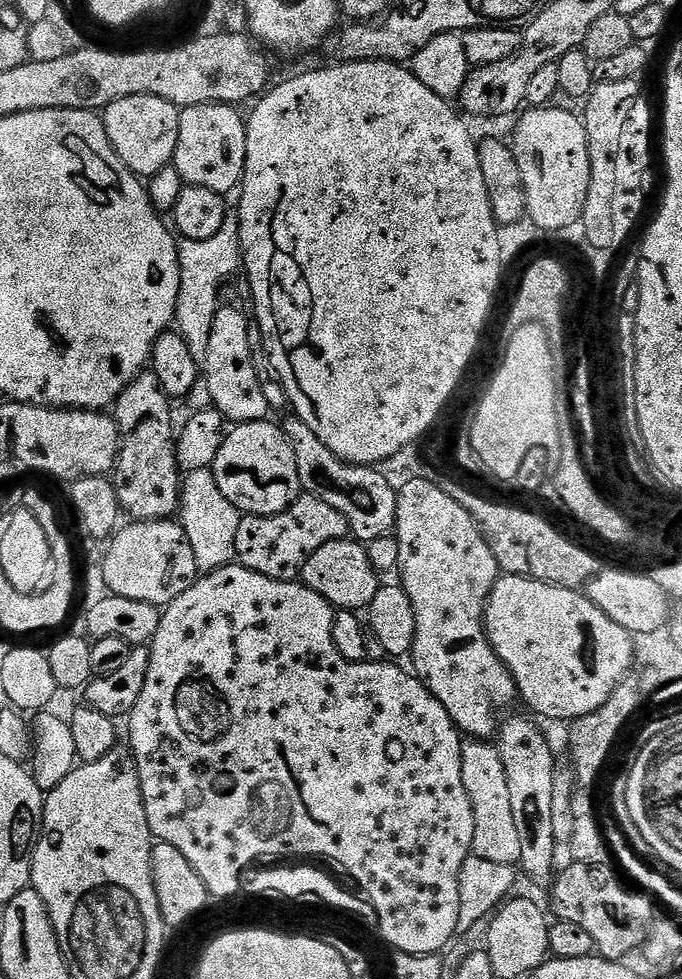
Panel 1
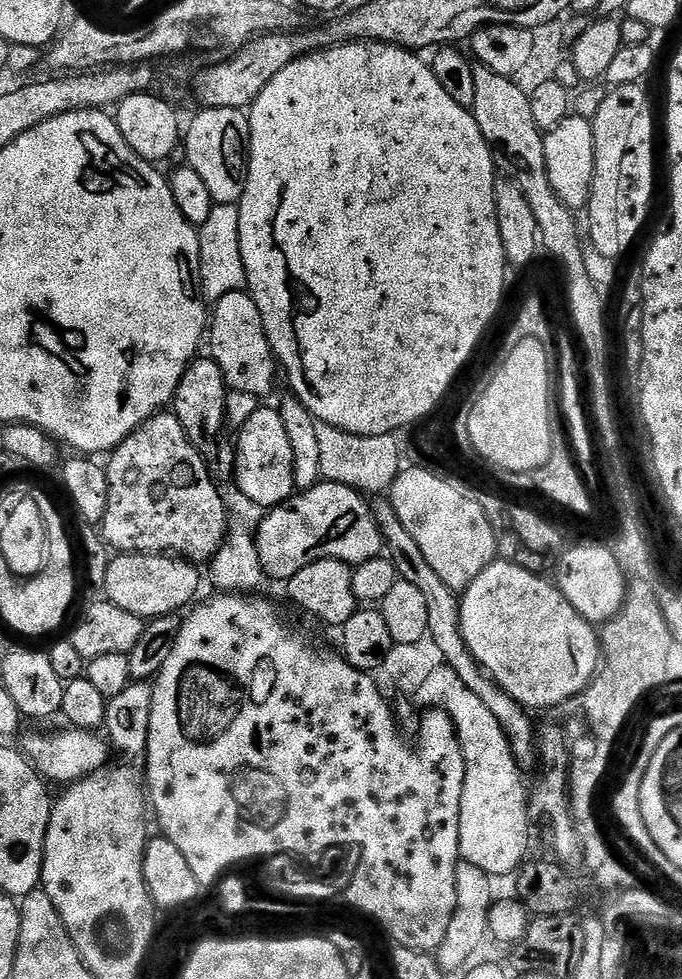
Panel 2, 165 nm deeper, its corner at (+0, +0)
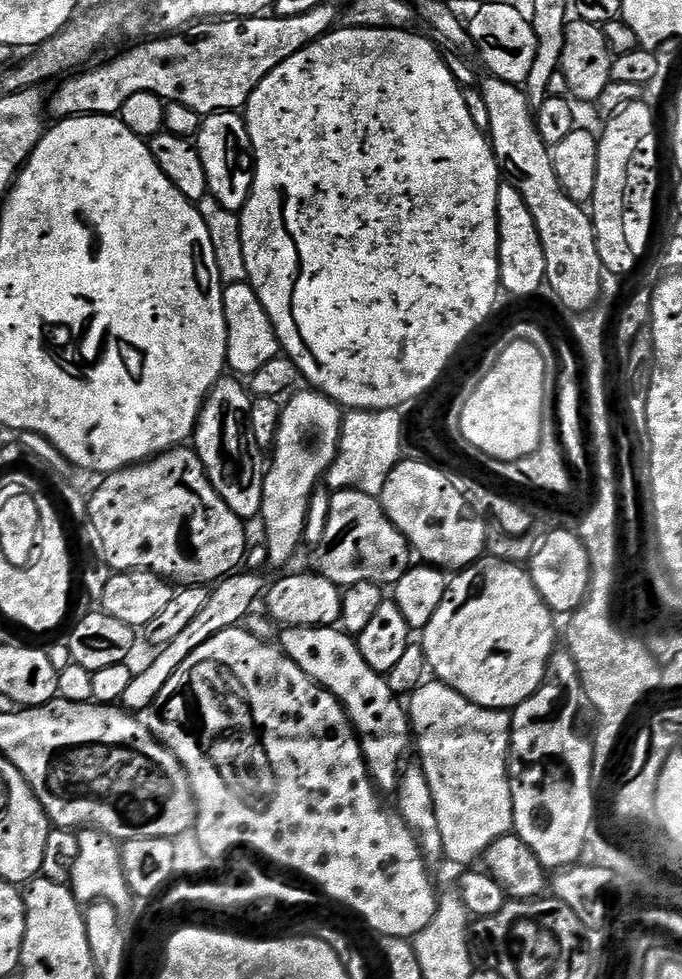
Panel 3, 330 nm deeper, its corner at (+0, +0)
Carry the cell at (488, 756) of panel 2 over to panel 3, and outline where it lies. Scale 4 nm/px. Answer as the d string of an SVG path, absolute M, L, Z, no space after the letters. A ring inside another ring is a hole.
M435 678L421 688L413 687L406 709L414 746L420 750L418 758L430 782L430 794L434 794L444 855L456 864L475 865L472 863L477 863L491 844L513 831L508 781L512 712L478 706Z

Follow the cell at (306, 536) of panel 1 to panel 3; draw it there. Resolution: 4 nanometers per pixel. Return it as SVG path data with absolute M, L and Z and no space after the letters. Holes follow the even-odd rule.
M342 490L332 492L332 505L325 537L315 549L315 571L330 578L340 589L358 586L358 582L374 582L381 586L395 586L406 574L414 560L408 540L390 522L379 499L365 492Z

